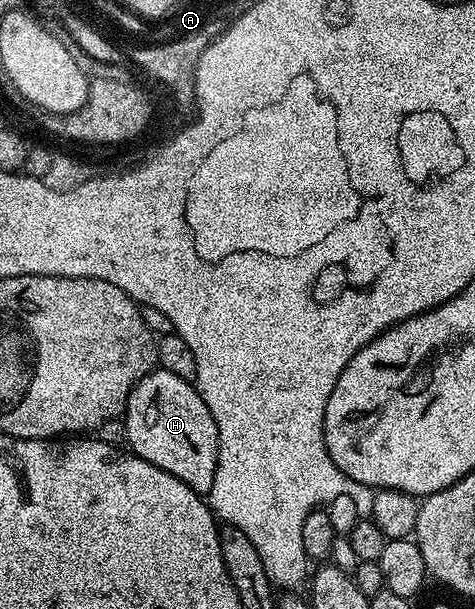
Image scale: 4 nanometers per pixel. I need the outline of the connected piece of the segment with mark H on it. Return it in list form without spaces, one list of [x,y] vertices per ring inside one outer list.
[[[164,370],[148,372],[131,390],[123,413],[125,439],[132,455],[175,474],[191,490],[207,494],[215,482],[217,465],[217,427],[207,402],[190,381]]]

